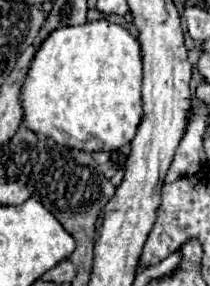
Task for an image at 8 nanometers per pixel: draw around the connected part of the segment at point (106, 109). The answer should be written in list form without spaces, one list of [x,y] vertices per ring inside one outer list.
[[[96,20],[82,26],[66,26],[54,30],[34,56],[28,78],[22,88],[24,122],[36,134],[42,132],[54,142],[86,150],[86,152],[112,152],[130,144],[142,122],[142,46],[124,26]]]

